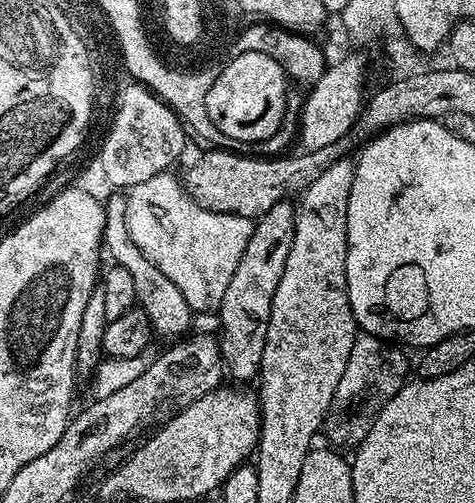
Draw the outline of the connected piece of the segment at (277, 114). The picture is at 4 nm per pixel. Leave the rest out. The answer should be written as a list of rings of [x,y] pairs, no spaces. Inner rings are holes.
[[[248,50],[236,56],[223,68],[208,89],[208,117],[224,135],[238,142],[262,141],[280,127],[284,116],[288,79],[272,56]]]

